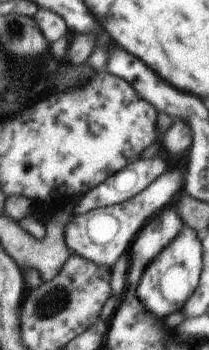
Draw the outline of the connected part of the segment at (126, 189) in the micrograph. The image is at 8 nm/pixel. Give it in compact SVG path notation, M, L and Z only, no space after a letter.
M144 158L118 171L98 188L88 192L76 206L74 214L86 214L96 208L106 208L130 200L132 196L146 190L154 180L158 180L168 170L168 164L156 158Z

